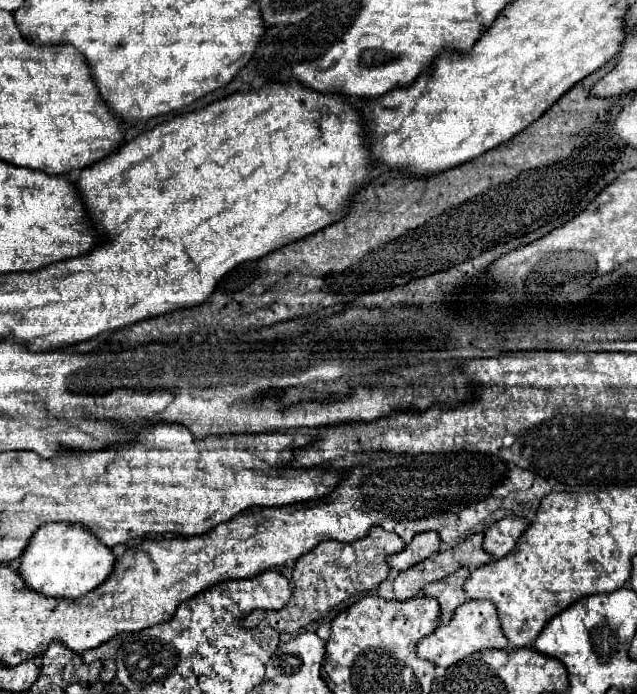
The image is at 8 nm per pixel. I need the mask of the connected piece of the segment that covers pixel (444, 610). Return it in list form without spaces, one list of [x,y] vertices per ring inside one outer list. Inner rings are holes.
[[[459,569],[455,571],[453,575],[441,579],[441,581],[435,581],[435,583],[429,583],[423,593],[429,595],[429,597],[435,597],[441,605],[441,623],[449,623],[455,609],[459,605],[463,605],[467,601],[467,595],[463,591],[463,583],[467,581],[469,577],[469,569]]]

